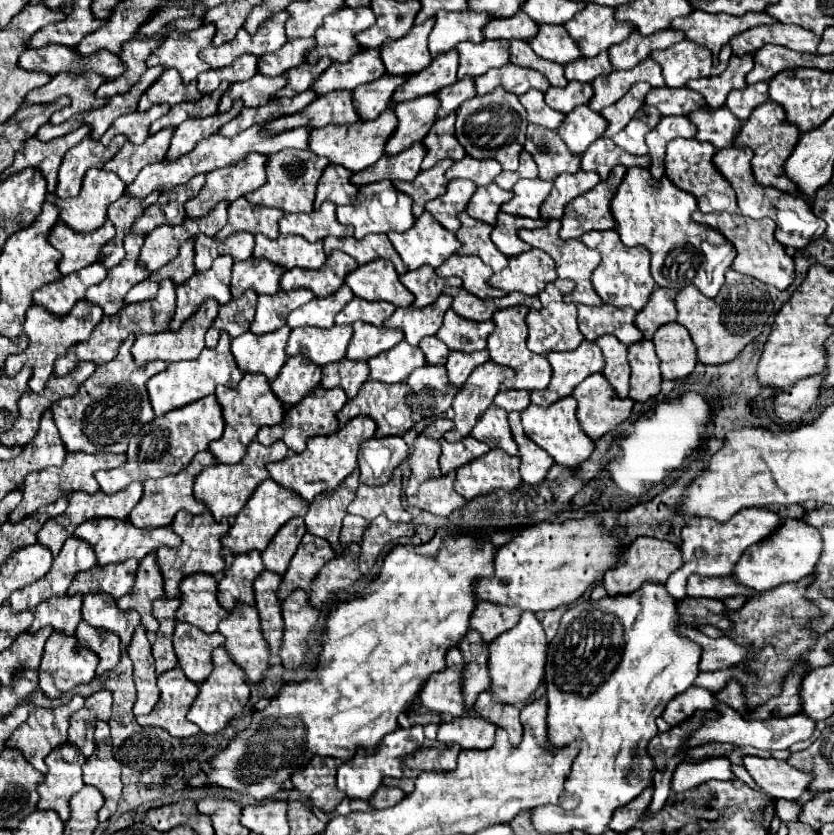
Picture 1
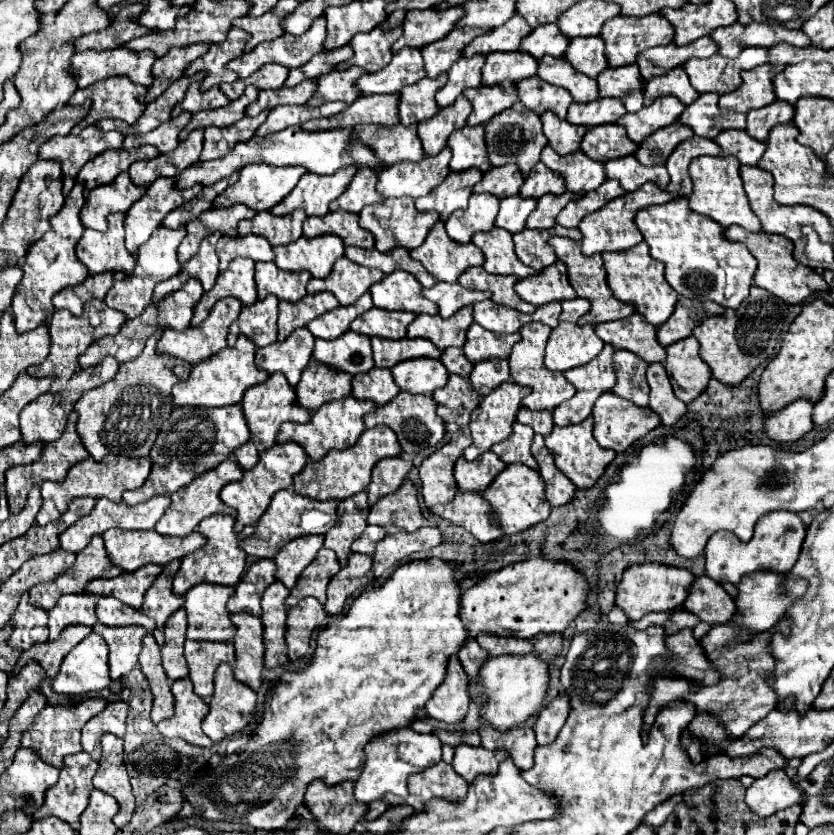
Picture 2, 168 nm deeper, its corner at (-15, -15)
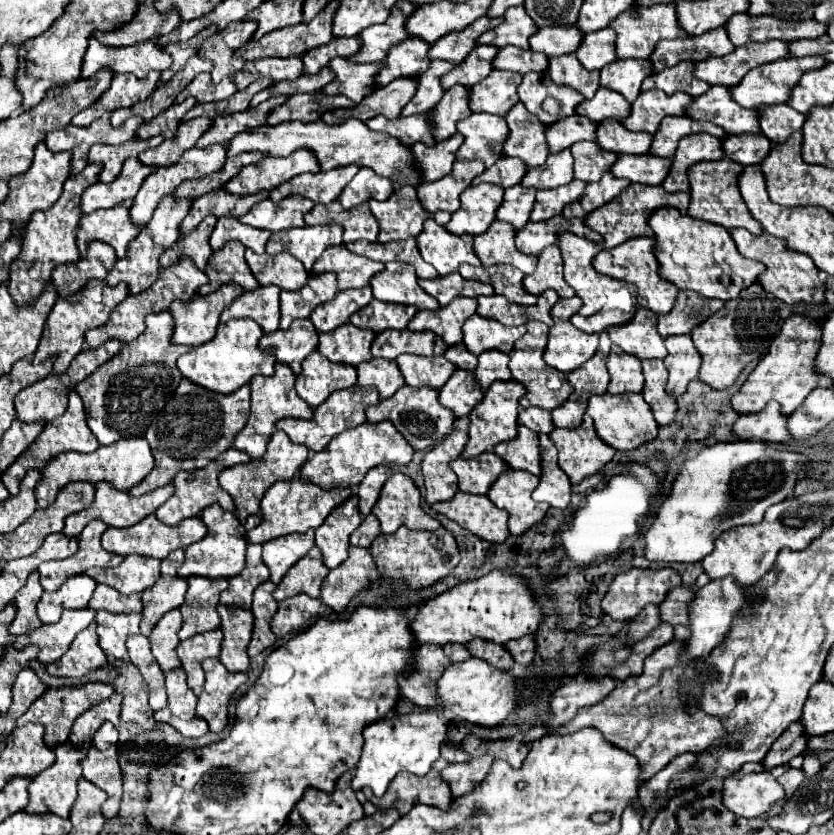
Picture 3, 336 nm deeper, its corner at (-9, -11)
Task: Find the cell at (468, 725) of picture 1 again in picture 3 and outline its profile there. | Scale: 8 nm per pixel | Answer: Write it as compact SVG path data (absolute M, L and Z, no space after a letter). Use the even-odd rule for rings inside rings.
M484 754L484 756L472 758L466 764L450 764L440 772L440 776L444 782L450 784L452 796L458 798L458 796L470 792L472 788L476 788L476 784L480 784L484 780L486 772L490 772L490 768L492 768L492 762L494 762L494 758L490 754Z

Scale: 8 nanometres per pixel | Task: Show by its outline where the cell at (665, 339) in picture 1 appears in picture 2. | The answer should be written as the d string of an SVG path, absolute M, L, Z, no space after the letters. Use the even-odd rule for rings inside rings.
M694 336L678 340L676 344L670 344L666 348L666 372L670 376L674 394L686 404L698 398L708 388L708 382L712 378L712 374L708 372L708 364L704 364L698 354L698 348L700 344Z

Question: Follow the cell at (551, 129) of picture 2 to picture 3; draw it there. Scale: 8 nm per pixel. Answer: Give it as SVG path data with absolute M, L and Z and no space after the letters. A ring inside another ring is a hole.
M578 114L568 116L566 120L558 120L558 124L550 124L550 128L546 130L550 152L560 152L580 140L596 140L596 128L598 122Z

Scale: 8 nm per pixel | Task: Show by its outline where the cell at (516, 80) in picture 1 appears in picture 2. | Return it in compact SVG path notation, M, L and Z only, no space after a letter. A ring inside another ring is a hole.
M538 76L516 82L516 92L518 92L520 102L536 114L550 110L556 116L566 118L566 110L572 104L570 92L566 92L564 88L552 86L544 80L540 80Z

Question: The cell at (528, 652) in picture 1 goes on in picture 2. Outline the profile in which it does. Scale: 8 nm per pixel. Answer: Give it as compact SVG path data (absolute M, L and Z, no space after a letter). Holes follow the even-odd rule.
M534 652L526 656L488 658L480 670L480 676L480 684L470 684L470 698L484 704L482 718L502 732L526 722L532 714L536 714L542 708L550 682L548 664Z

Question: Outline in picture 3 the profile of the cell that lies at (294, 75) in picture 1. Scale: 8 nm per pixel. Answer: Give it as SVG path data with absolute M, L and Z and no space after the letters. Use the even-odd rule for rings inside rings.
M334 58L328 66L334 70L336 78L334 78L334 82L330 82L324 88L324 92L326 94L340 92L346 98L350 98L354 104L360 104L362 98L366 98L370 92L374 92L372 90L376 86L374 76L378 74L378 68L382 68L382 62L360 64L360 62L348 60L348 58Z

